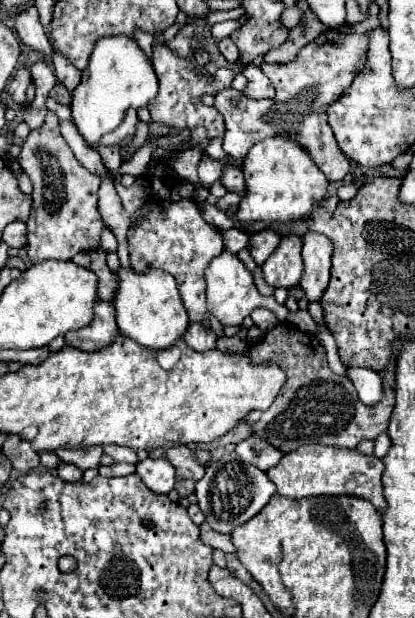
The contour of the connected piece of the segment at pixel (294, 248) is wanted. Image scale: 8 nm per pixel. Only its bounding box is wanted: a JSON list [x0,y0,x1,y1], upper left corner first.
[263,234,303,288]

